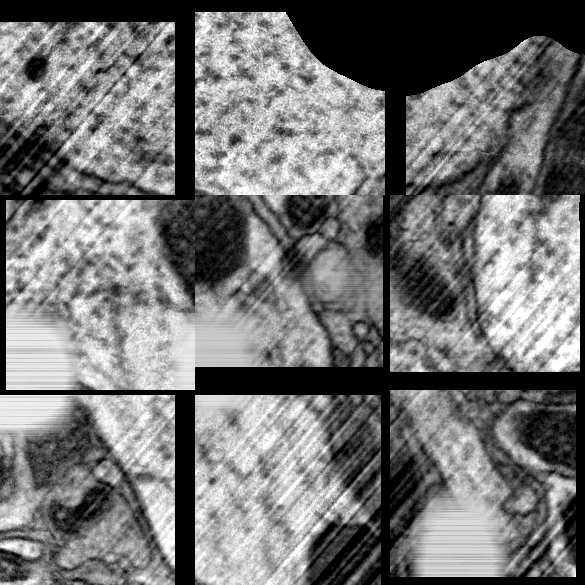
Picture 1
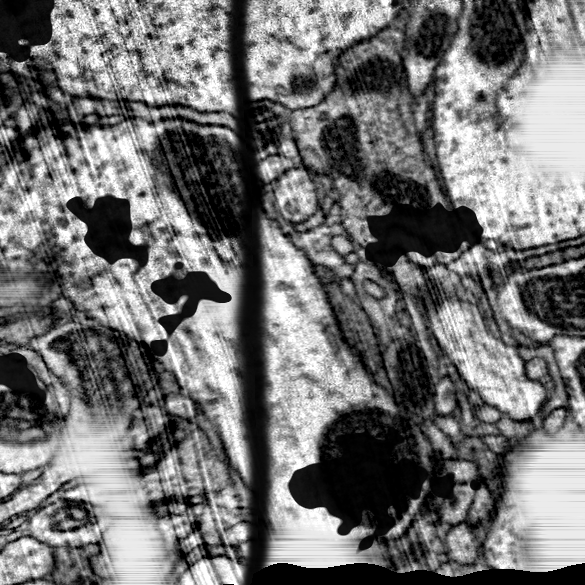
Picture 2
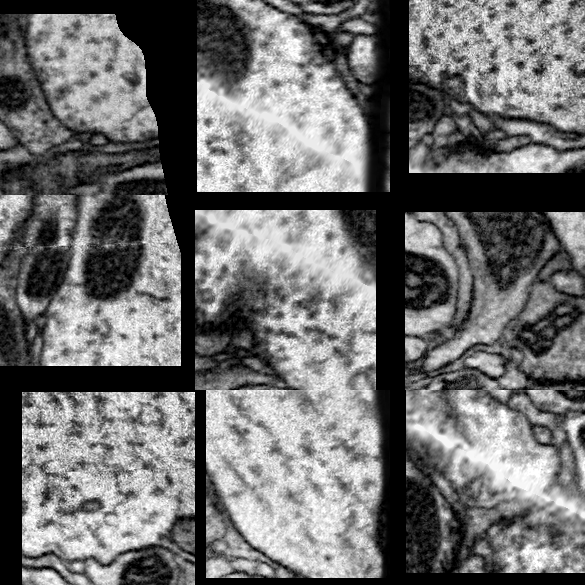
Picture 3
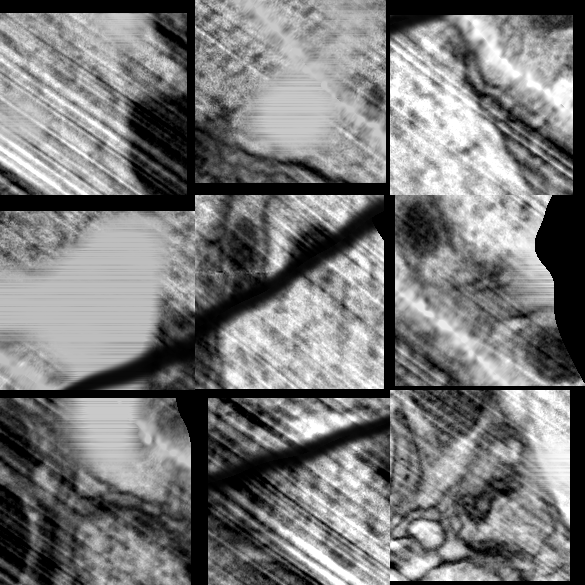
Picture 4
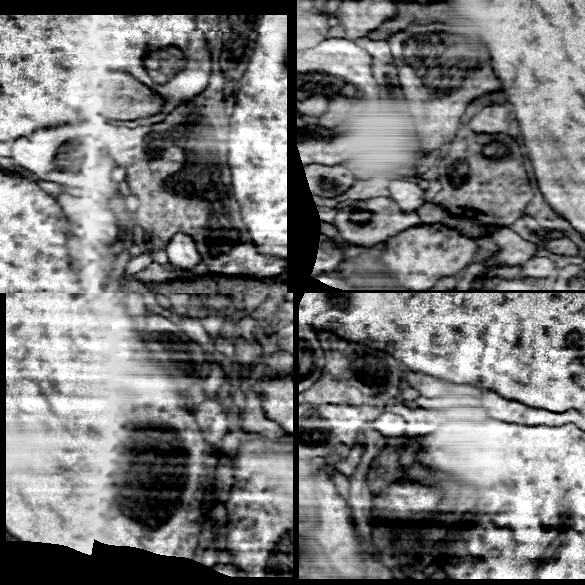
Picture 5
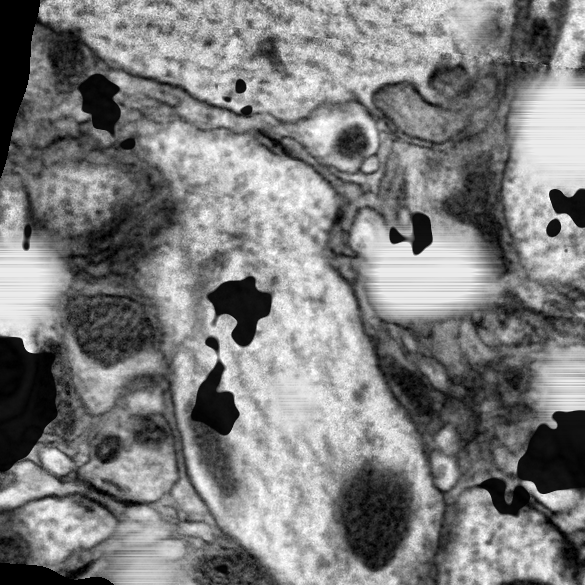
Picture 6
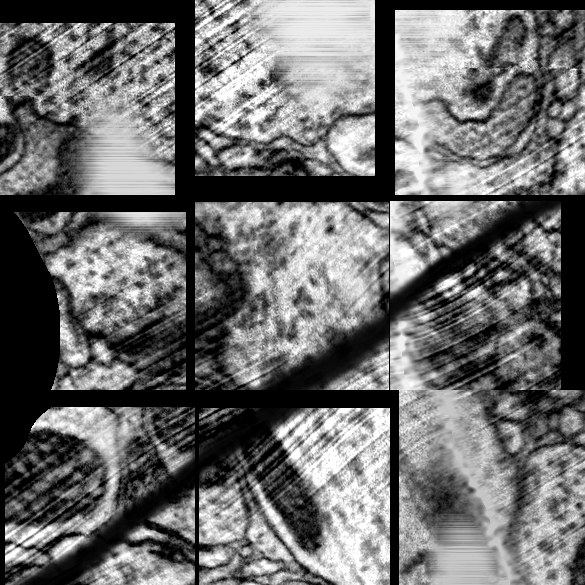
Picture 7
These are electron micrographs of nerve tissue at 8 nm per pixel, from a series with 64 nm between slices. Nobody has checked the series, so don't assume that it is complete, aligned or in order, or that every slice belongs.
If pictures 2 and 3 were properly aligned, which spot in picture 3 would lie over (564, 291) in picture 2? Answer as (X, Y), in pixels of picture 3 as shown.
(152, 191)

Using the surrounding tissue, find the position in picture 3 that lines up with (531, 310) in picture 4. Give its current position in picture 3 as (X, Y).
(129, 166)

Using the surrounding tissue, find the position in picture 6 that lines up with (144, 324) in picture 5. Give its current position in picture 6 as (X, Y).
(389, 364)

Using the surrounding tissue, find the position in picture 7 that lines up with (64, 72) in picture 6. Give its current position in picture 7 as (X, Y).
(70, 161)

